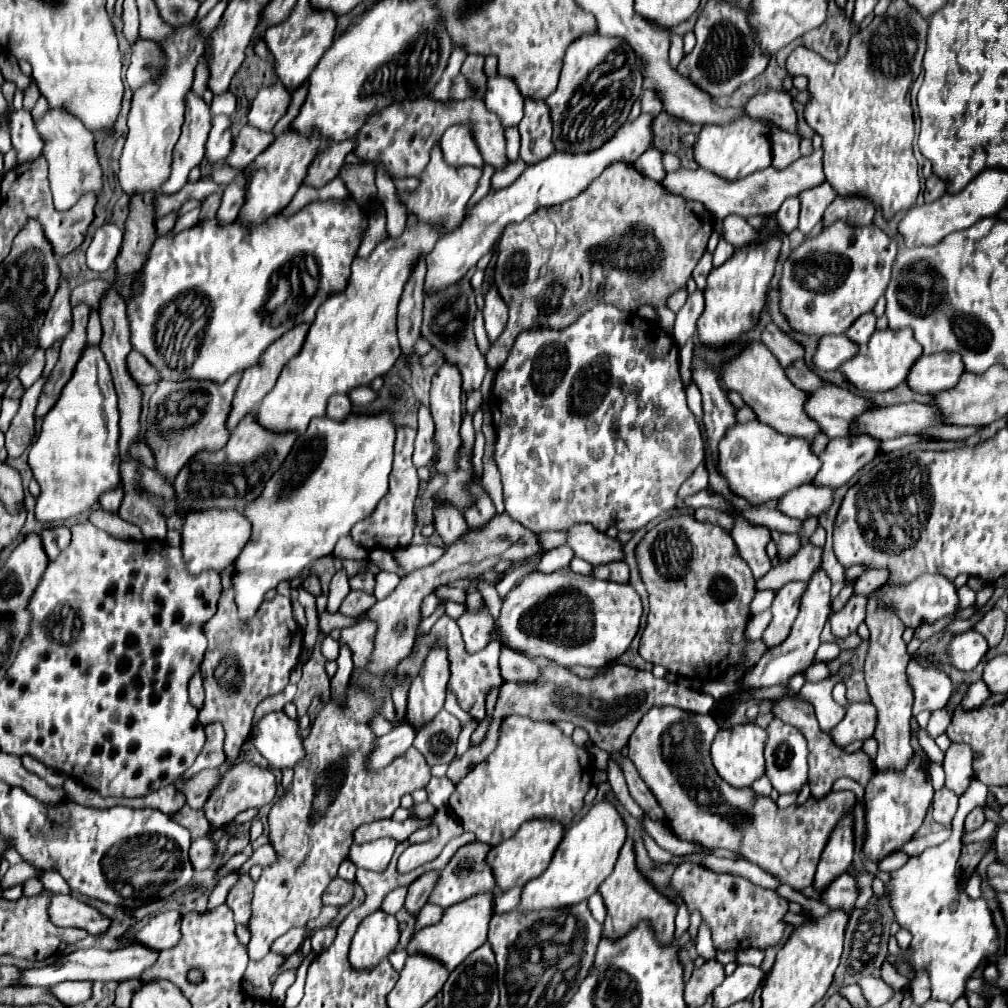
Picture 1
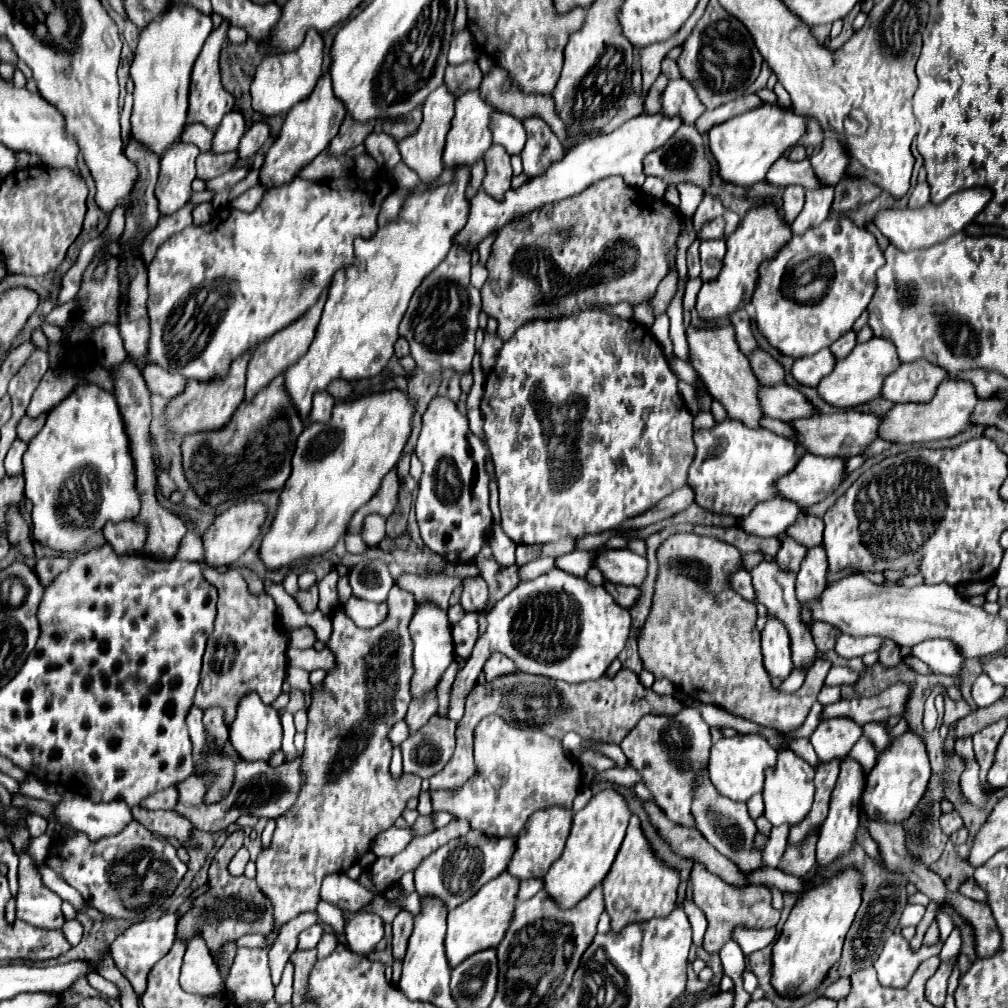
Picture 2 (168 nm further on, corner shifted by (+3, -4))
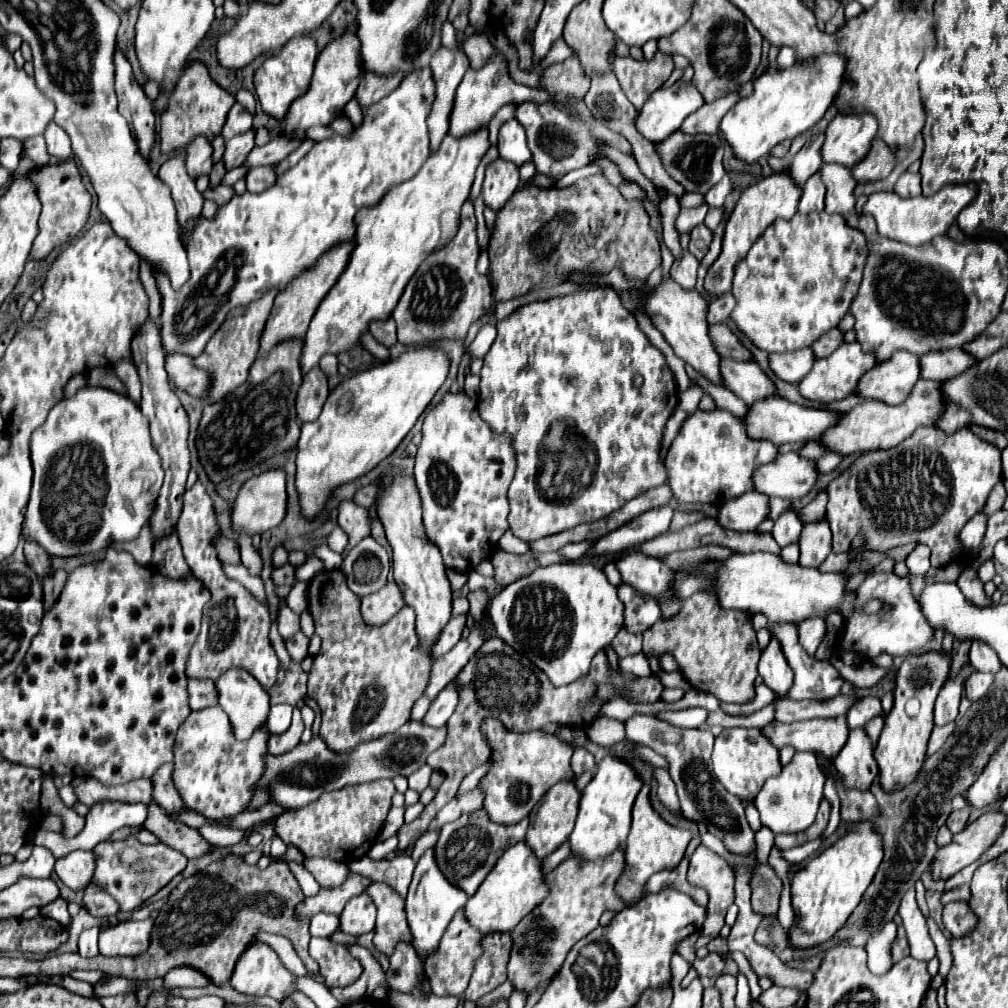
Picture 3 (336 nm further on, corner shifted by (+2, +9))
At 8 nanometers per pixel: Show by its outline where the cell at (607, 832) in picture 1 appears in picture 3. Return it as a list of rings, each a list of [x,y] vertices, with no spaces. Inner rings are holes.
[[[605,757],[597,765],[597,773],[591,783],[583,789],[579,817],[575,829],[569,837],[571,853],[581,859],[599,859],[601,855],[611,855],[621,843],[625,843],[631,827],[631,807],[641,791],[643,781],[637,771],[617,757]]]

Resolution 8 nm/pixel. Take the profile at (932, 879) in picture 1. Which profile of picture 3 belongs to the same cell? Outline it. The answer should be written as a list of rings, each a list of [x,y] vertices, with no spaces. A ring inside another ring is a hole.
[[[914,887],[905,891],[905,895],[901,897],[899,915],[903,919],[910,955],[922,961],[929,961],[936,956],[936,947],[929,935],[926,920],[921,911],[917,909]]]

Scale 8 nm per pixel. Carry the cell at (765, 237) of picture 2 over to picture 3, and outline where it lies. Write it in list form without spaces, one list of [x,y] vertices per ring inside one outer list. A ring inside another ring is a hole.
[[[779,169],[773,171],[771,175],[759,179],[757,183],[749,185],[735,209],[731,211],[727,225],[725,225],[725,235],[723,235],[723,251],[719,255],[719,259],[709,267],[707,277],[705,277],[705,289],[711,295],[721,295],[727,293],[731,289],[731,281],[733,281],[733,267],[745,259],[745,255],[749,253],[749,247],[759,239],[759,235],[765,231],[765,227],[769,227],[769,223],[773,223],[775,219],[791,219],[797,213],[797,203],[801,197],[801,185],[797,185],[793,181],[793,177],[789,175],[789,169]]]

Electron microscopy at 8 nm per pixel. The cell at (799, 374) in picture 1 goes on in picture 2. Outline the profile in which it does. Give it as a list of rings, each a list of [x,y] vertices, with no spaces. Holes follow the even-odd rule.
[[[758,350],[750,356],[750,364],[752,364],[752,370],[756,372],[758,380],[762,384],[784,384],[784,366],[770,354],[770,352],[764,352],[764,350]]]

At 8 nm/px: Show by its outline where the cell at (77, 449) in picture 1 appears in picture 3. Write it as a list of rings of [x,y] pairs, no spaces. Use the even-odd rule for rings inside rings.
[[[83,387],[81,391],[77,391],[73,397],[65,397],[61,399],[51,411],[47,421],[33,431],[31,435],[31,461],[33,461],[33,487],[31,487],[31,497],[27,503],[27,511],[25,511],[25,519],[23,519],[23,539],[25,541],[35,541],[39,543],[49,555],[53,557],[81,557],[81,555],[89,555],[89,553],[97,553],[101,549],[111,547],[113,543],[121,543],[121,541],[133,541],[139,537],[139,531],[143,529],[143,525],[151,519],[153,509],[155,509],[155,501],[159,495],[159,489],[163,485],[163,467],[161,467],[161,457],[153,447],[151,441],[151,433],[149,433],[149,421],[145,419],[145,415],[141,413],[141,409],[125,395],[117,395],[111,389],[105,387]]]

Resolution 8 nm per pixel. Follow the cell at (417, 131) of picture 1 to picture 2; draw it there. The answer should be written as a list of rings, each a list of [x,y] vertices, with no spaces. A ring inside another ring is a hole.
[[[492,144],[488,152],[484,154],[484,164],[486,164],[486,176],[484,176],[484,190],[500,200],[504,192],[510,188],[510,178],[512,178],[512,166],[510,166],[510,156],[500,148],[500,144]]]

